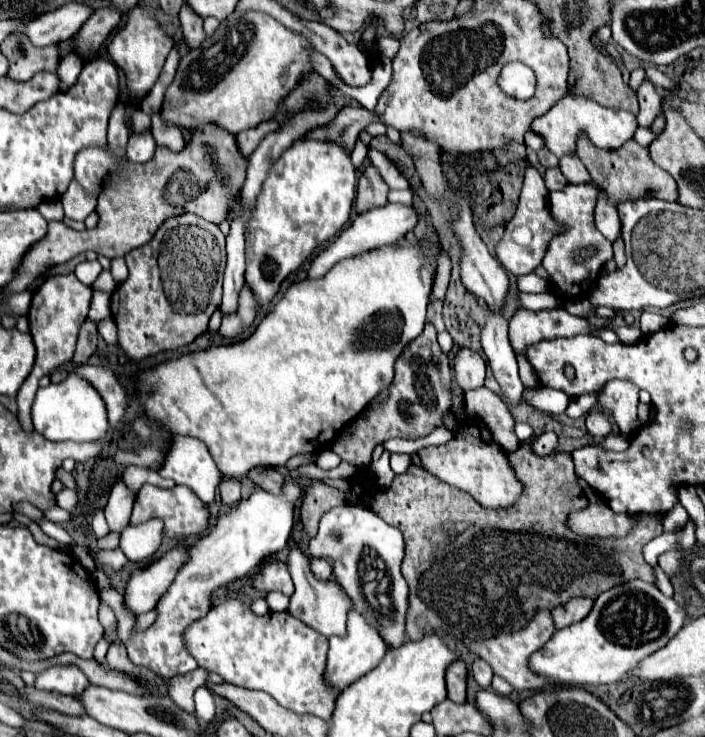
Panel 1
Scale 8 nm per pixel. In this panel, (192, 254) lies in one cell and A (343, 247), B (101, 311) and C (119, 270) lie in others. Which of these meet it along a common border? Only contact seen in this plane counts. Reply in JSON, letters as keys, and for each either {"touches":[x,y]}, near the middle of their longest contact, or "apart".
{"A":"apart","B":{"touches":[110,304]},"C":{"touches":[127,270]}}

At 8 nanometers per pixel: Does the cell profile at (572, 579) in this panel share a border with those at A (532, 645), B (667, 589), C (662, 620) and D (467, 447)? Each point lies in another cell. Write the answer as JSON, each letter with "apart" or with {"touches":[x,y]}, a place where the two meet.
{"A":{"touches":[507,633]},"B":{"touches":[654,574]},"C":{"touches":[624,582]},"D":{"touches":[472,496]}}

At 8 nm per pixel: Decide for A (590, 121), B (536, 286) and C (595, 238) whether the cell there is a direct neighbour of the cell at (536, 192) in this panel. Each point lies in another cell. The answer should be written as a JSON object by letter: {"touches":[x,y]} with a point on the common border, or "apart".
{"A":"apart","B":{"touches":[525,274]},"C":{"touches":[550,212]}}

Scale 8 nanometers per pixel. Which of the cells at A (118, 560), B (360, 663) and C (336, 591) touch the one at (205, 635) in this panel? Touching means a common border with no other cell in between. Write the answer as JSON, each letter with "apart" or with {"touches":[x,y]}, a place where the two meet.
{"A":"apart","B":{"touches":[324,670]},"C":{"touches":[307,625]}}

